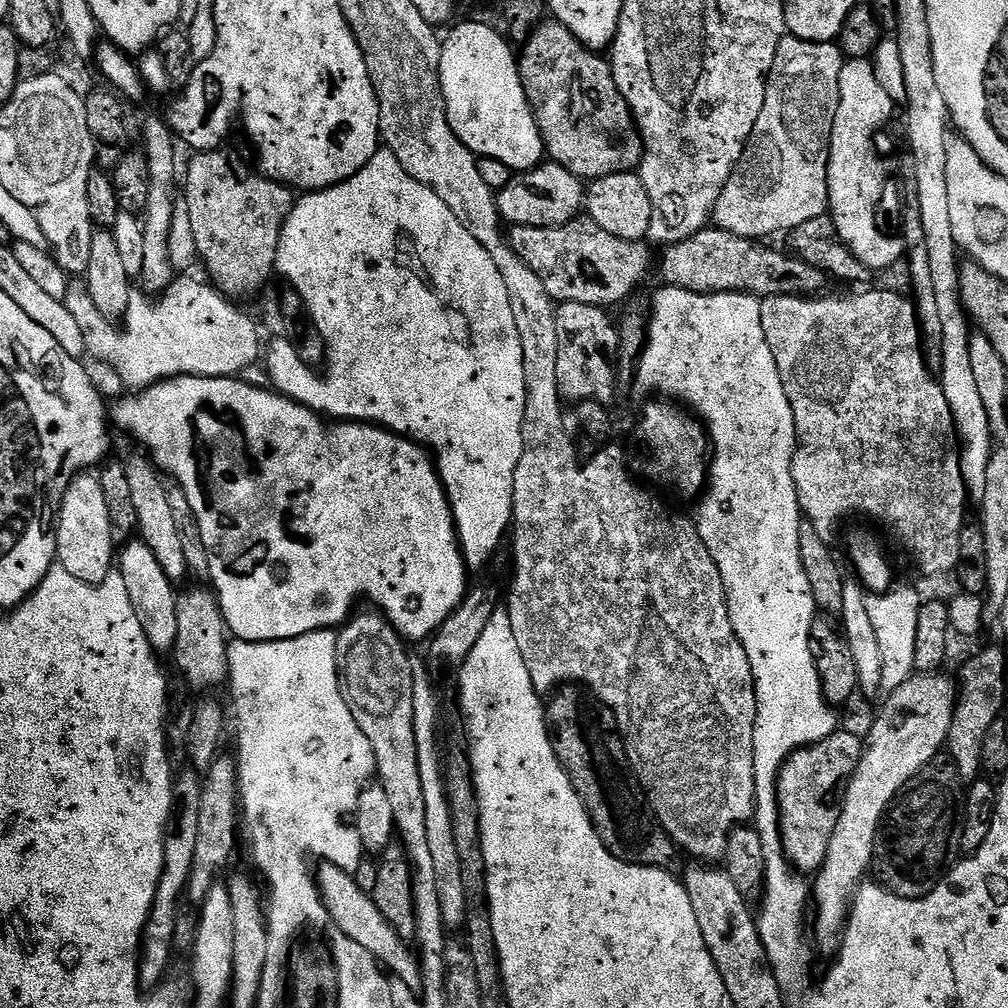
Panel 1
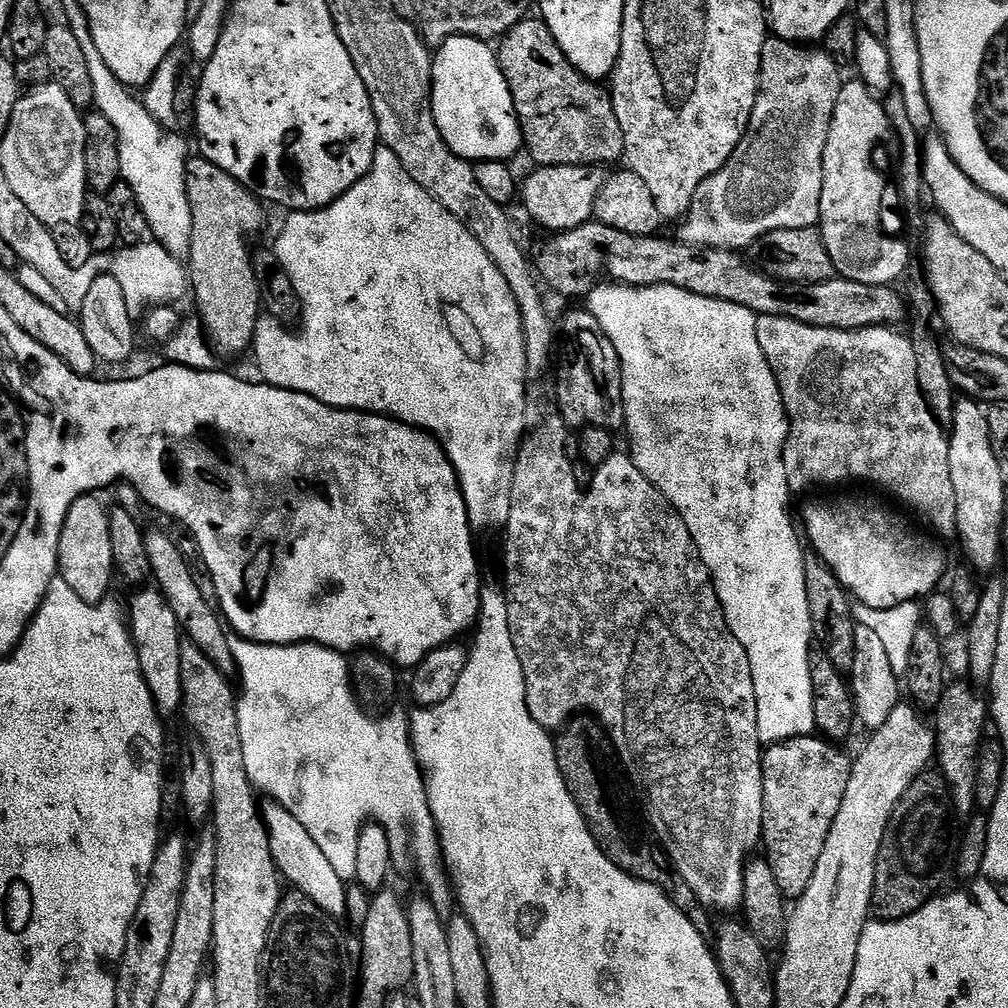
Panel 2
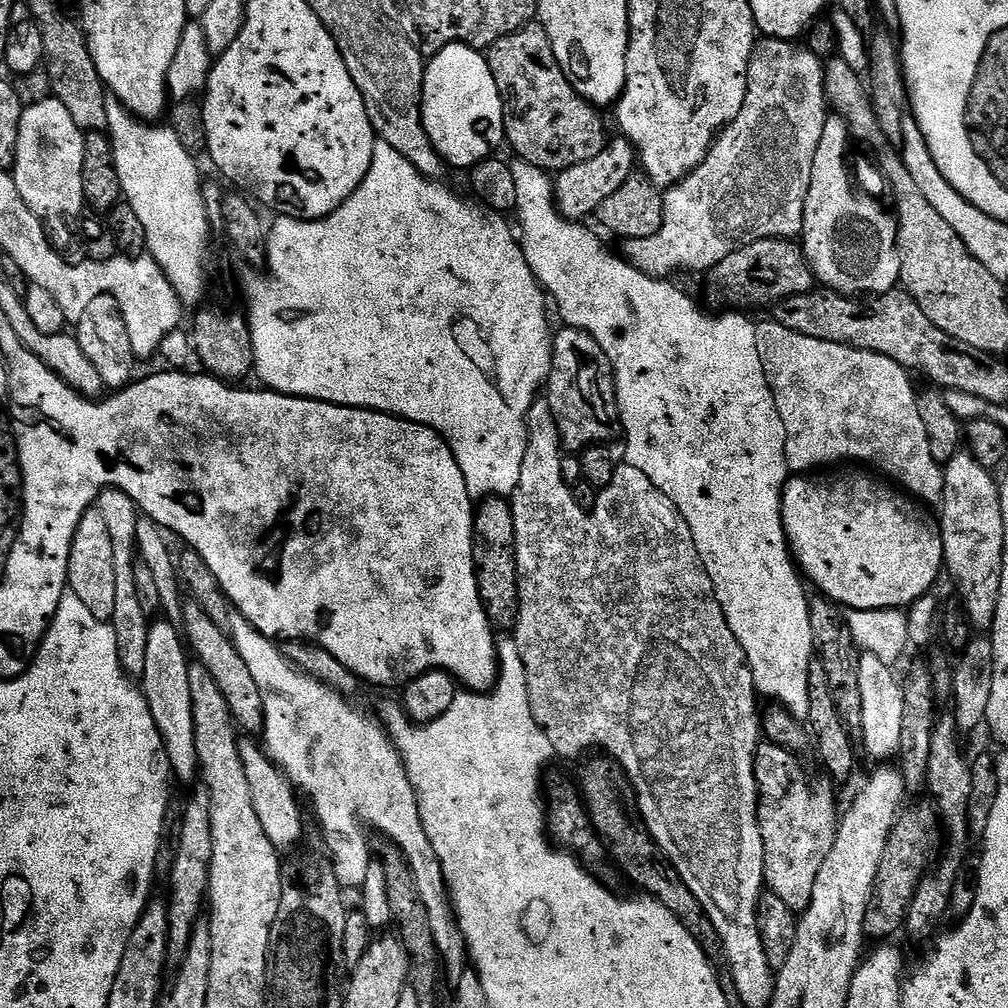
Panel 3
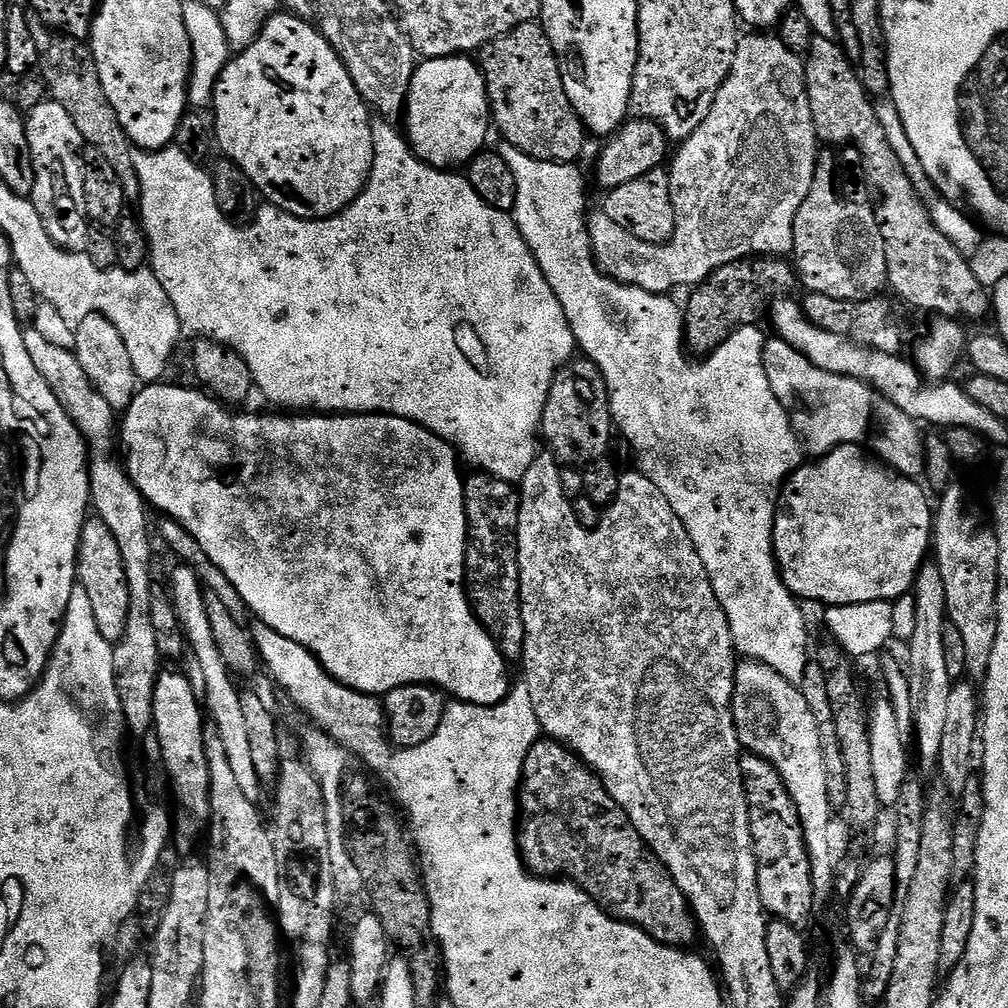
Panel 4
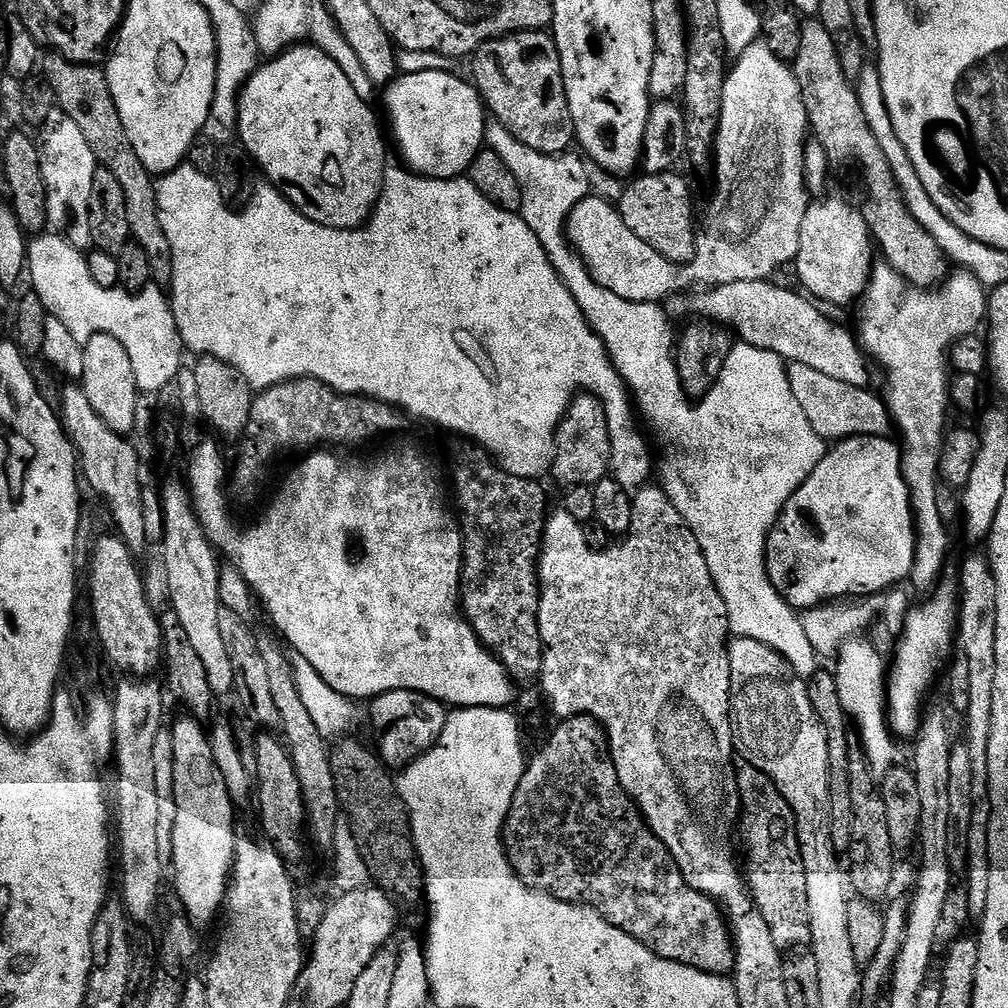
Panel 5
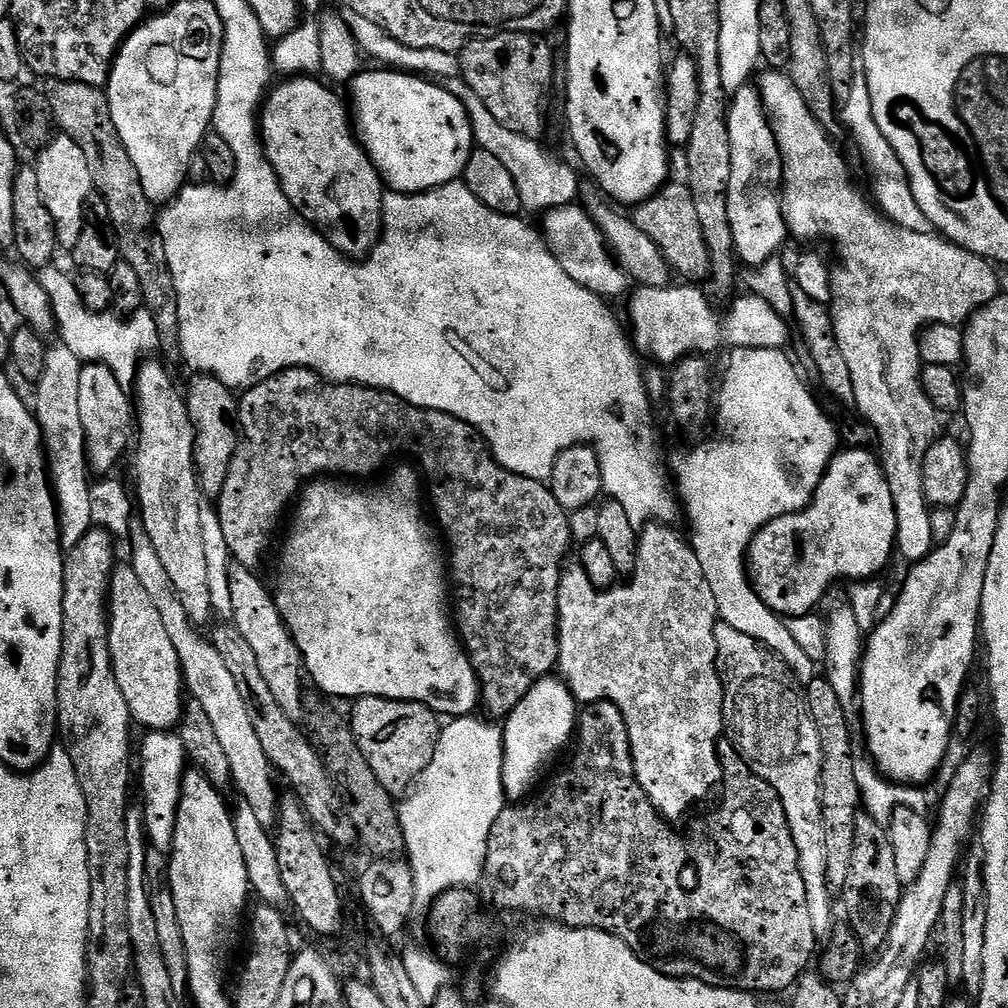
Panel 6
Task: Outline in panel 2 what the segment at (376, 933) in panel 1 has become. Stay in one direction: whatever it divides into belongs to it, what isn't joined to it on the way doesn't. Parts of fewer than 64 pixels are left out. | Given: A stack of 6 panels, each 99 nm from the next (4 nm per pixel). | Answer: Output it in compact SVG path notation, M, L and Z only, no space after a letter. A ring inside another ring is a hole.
M275 802L265 803L262 808L264 824L268 828L268 837L270 838L270 850L276 863L276 869L280 871L281 877L288 880L293 889L306 894L308 898L314 901L319 908L326 910L326 914L337 918L344 918L348 915L346 908L346 887L345 877L330 866L330 858L322 854L322 849L318 847L318 842L310 838L310 830L290 814L282 805Z

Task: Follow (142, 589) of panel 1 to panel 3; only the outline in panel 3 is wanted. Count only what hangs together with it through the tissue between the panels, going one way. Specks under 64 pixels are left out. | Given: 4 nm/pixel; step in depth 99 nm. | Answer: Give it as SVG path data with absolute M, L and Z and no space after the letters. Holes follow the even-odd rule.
M167 618L157 619L148 625L146 638L146 666L142 677L142 691L148 699L154 724L162 734L162 752L171 775L180 780L197 779L202 765L196 749L194 706L190 702L190 652L181 629Z

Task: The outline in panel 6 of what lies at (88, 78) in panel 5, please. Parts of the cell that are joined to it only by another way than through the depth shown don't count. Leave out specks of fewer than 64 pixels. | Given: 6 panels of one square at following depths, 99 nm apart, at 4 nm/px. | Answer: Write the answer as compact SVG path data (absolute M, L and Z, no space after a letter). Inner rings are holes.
M57 78L46 88L46 95L55 127L63 135L78 142L78 146L82 146L82 154L86 154L86 166L90 166L92 187L105 200L106 209L109 211L107 223L110 226L112 224L116 231L114 239L119 248L119 259L129 263L131 269L138 274L144 295L143 307L153 316L158 332L159 351L164 352L165 361L179 361L178 294L174 278L170 274L170 262L166 262L166 246L158 231L158 216L154 205L146 198L146 190L142 190L142 178L138 178L138 170L134 162L130 162L130 154L126 154L122 138L118 138L118 130L114 130L107 91L104 88L86 86L82 82Z

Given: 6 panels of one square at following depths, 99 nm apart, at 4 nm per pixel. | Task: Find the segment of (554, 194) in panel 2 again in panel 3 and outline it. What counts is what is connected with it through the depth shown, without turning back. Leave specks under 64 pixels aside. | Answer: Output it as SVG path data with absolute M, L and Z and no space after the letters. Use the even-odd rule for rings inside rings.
M623 138L609 139L608 144L590 162L578 162L578 166L570 166L555 177L556 207L564 217L577 222L587 221L587 216L599 213L602 202L610 198L637 171L638 157L636 145Z

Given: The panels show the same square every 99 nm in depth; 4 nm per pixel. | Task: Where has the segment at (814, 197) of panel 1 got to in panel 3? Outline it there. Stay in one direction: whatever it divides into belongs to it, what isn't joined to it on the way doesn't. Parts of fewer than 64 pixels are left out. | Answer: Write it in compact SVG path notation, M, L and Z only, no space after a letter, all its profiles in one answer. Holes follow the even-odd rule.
M764 38L757 43L756 49L752 52L750 58L750 70L748 71L748 85L746 86L746 102L734 118L725 126L723 132L716 137L716 143L708 150L707 158L689 174L686 179L681 180L678 184L673 184L667 189L666 196L671 202L664 205L664 224L650 238L638 238L637 240L624 240L623 259L627 260L633 268L639 272L645 272L647 276L657 278L672 278L675 272L701 272L707 273L722 258L734 254L742 246L750 246L750 242L758 242L766 238L796 238L804 230L804 211L806 210L806 196L810 190L810 170L814 170L814 154L818 150L818 142L822 138L822 130L826 126L830 115L830 105L827 96L824 95L824 64L822 60L812 53L808 46L802 46L799 43L790 40L773 40Z

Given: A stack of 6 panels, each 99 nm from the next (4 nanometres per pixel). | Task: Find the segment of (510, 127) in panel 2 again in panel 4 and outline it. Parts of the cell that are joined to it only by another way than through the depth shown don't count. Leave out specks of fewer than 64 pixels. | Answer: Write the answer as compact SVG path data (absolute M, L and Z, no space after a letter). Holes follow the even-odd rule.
M467 55L437 56L428 58L417 67L410 94L408 95L408 132L406 139L412 153L424 164L441 170L456 170L467 166L479 152L485 151L488 140L488 124L490 128L490 105L488 91L484 81L484 73L479 63Z

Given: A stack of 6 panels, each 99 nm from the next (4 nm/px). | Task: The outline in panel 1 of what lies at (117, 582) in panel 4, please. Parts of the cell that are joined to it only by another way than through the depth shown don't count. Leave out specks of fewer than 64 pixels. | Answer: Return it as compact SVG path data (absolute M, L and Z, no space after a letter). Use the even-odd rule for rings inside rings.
M80 474L65 490L60 500L56 533L56 560L59 567L74 580L100 584L114 568L114 545L111 540L110 515L106 488L92 474Z

